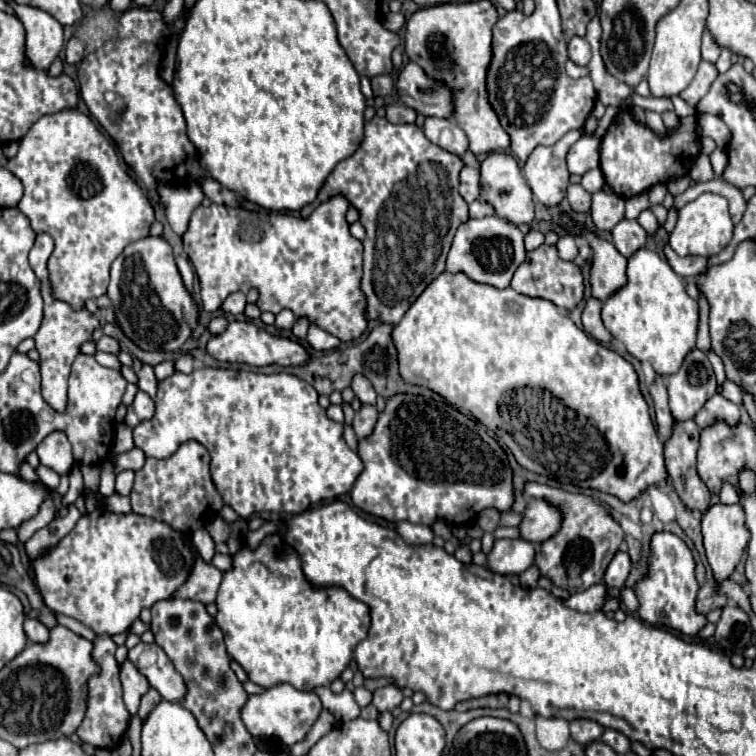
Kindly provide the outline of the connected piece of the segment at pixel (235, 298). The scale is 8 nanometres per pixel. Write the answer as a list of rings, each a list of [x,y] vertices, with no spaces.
[[[237,291],[237,293],[231,293],[225,301],[223,301],[223,305],[221,305],[221,309],[225,311],[225,313],[231,313],[231,315],[239,315],[239,313],[243,313],[245,311],[245,293],[241,293],[241,291]]]

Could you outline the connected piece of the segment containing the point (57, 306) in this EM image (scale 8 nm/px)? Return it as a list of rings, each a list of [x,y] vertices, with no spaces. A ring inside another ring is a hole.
[[[35,271],[35,275],[41,281],[41,291],[45,299],[45,317],[43,323],[35,335],[35,347],[39,351],[39,365],[41,365],[41,394],[47,404],[55,411],[63,412],[66,409],[68,397],[68,378],[71,371],[73,359],[79,355],[79,345],[91,339],[91,331],[99,327],[99,321],[93,313],[89,313],[85,307],[75,311],[69,303],[63,303],[53,297],[51,291],[51,281],[49,281],[49,271]]]

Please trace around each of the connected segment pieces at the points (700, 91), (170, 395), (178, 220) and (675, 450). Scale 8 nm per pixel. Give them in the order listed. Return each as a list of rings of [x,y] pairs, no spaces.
[[[703,61],[703,63],[699,65],[697,75],[695,75],[693,81],[689,83],[689,87],[679,93],[679,97],[681,97],[685,103],[689,103],[689,105],[695,107],[695,105],[699,103],[699,99],[709,91],[709,87],[711,87],[711,83],[715,81],[715,77],[717,77],[717,67],[715,67],[715,63]]]
[[[195,369],[193,373],[175,373],[159,381],[155,395],[155,415],[133,429],[135,447],[147,457],[171,457],[183,441],[199,441],[211,455],[211,479],[223,501],[247,521],[253,513],[273,511],[279,515],[303,513],[309,505],[335,499],[351,489],[363,471],[363,461],[343,439],[343,425],[327,419],[317,401],[317,391],[303,379],[289,373],[251,373],[235,369]]]
[[[159,185],[161,203],[165,205],[165,215],[169,225],[177,235],[183,235],[191,217],[191,211],[201,205],[203,189],[199,185],[177,187],[177,185]]]
[[[675,421],[671,437],[665,441],[665,463],[669,479],[681,501],[693,511],[705,511],[711,493],[697,475],[695,455],[699,447],[699,425],[695,421]]]

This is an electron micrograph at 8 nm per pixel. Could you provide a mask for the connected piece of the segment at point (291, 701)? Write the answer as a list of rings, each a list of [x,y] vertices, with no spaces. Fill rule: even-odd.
[[[289,683],[275,685],[261,695],[251,695],[241,709],[241,719],[255,737],[279,737],[285,745],[295,745],[307,737],[321,713],[321,701],[313,691],[299,691]]]

